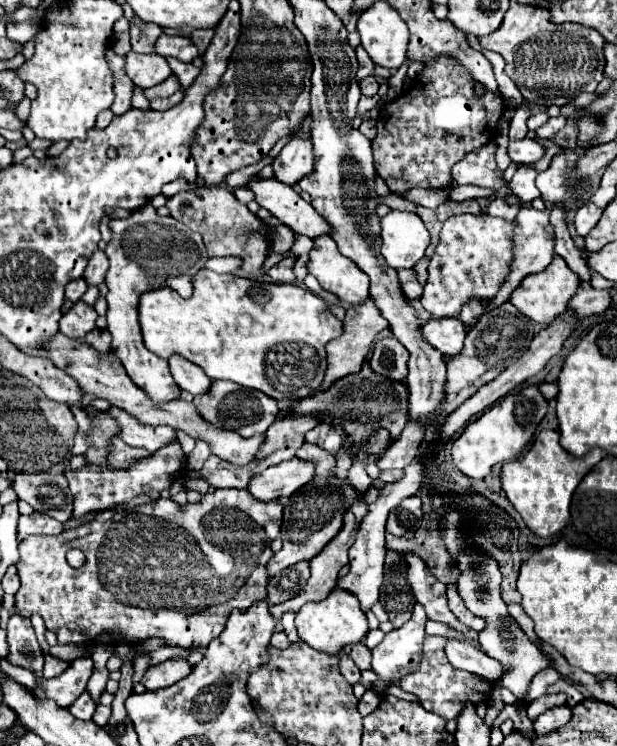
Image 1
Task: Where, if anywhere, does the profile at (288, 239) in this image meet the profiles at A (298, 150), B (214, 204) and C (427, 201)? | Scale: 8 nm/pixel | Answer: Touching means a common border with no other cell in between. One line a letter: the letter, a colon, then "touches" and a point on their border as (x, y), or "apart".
A: apart
B: touches (267, 240)
C: apart

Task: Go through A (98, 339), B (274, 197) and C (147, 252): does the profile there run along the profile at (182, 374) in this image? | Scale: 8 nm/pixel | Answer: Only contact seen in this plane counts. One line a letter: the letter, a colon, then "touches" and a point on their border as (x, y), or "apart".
A: apart
B: apart
C: touches (172, 375)

